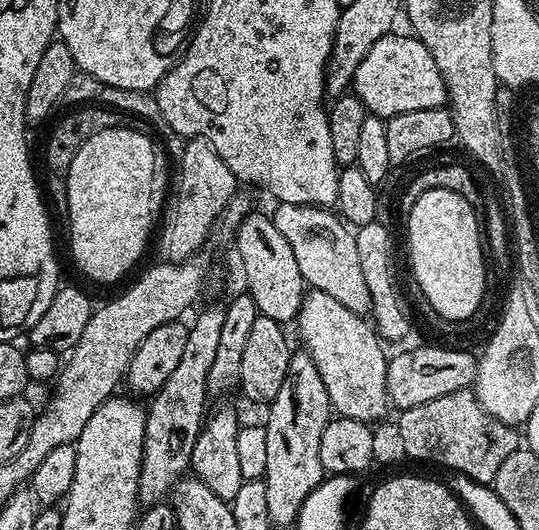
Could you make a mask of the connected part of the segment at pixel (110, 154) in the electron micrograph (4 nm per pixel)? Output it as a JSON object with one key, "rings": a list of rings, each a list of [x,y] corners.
{"rings":[[[135,126],[126,128],[111,128],[102,130],[90,138],[79,141],[77,150],[68,160],[68,240],[72,243],[72,260],[89,276],[92,280],[97,280],[100,284],[112,284],[115,280],[120,280],[136,263],[140,260],[140,255],[144,252],[144,247],[148,244],[148,235],[153,235],[154,220],[152,224],[152,187],[156,184],[156,148],[152,145],[152,140],[144,132],[139,132]]]}

